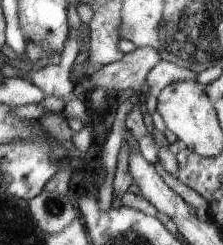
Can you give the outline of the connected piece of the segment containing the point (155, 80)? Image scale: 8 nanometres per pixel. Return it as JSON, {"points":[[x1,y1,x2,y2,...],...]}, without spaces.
{"points":[[170,60,156,63,145,80,148,84,148,92,141,94,144,96,144,104,148,112,152,114,156,110,156,100,163,88,176,81,196,81,196,78,197,73,193,70,178,66]]}

